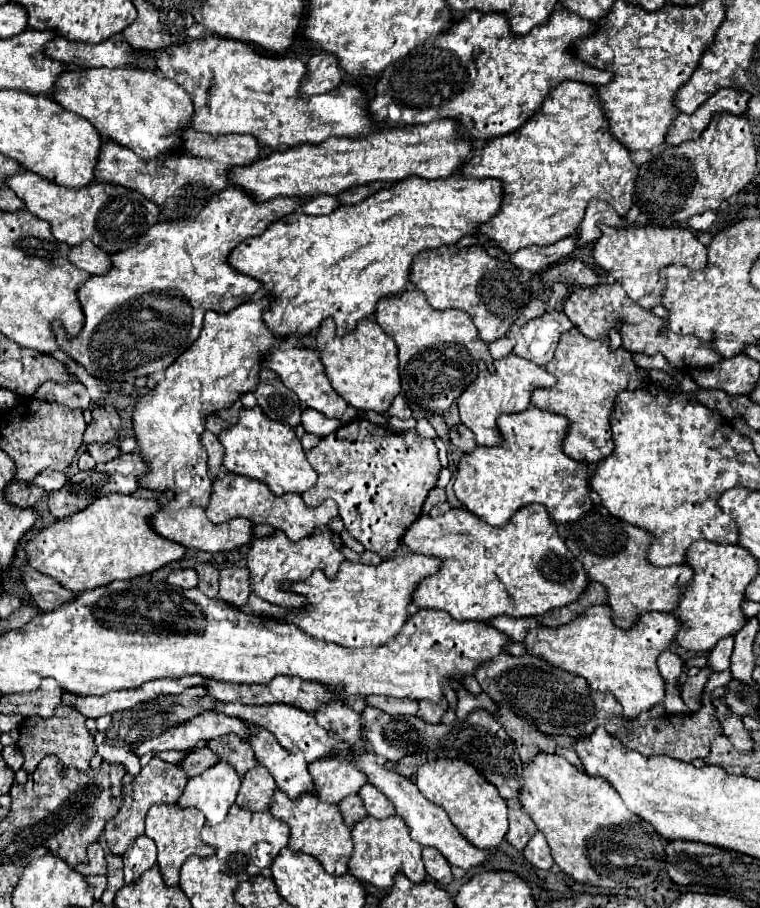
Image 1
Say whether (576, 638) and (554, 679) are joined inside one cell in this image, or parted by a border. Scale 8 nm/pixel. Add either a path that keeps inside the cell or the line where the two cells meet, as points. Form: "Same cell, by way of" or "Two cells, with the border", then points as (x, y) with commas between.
Two cells, with the border (527, 653), (535, 655), (535, 657), (545, 658), (551, 665), (567, 670), (567, 673), (585, 678), (587, 685), (592, 690), (610, 692)

